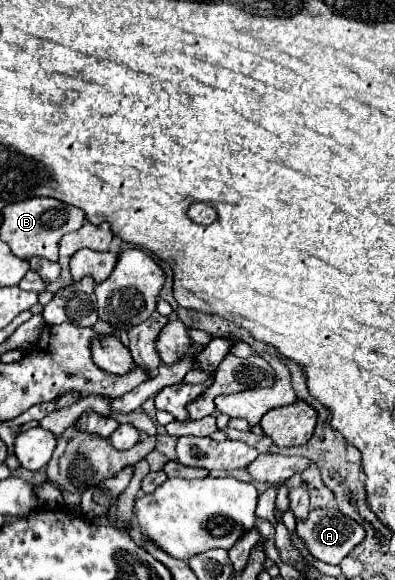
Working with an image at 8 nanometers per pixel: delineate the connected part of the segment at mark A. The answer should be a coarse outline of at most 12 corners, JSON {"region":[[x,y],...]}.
{"region":[[315,508],[295,534],[315,560],[339,564],[365,538],[339,510]]}

